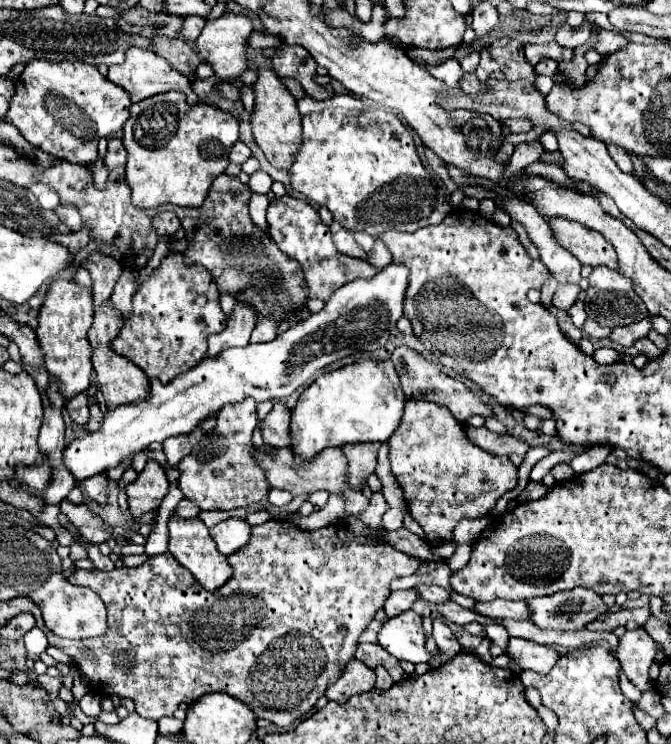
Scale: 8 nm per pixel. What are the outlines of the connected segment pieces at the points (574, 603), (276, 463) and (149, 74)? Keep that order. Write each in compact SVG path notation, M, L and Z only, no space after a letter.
M586 587L536 597L526 601L526 605L530 611L530 621L544 631L580 631L608 611L602 597Z
M254 447L252 451L254 461L264 469L266 479L271 488L290 491L294 495L310 495L314 491L328 491L328 493L342 493L346 499L350 499L352 491L348 487L348 483L344 481L344 473L346 473L346 459L344 453L340 449L326 449L320 451L318 455L314 455L310 461L302 461L298 463L294 451L290 447L282 447L282 449L262 449L262 447Z
M128 47L124 63L120 63L120 65L110 65L106 77L108 77L112 83L124 87L124 91L130 93L132 103L138 103L138 101L142 101L142 99L146 99L146 97L152 97L152 95L164 93L164 91L180 91L180 93L184 93L184 95L188 97L188 103L196 103L196 101L198 101L196 93L194 93L192 87L190 87L188 77L184 77L182 73L174 71L174 69L168 65L166 59L158 57L158 55L152 53L152 51L144 51L144 49L140 49L140 47Z

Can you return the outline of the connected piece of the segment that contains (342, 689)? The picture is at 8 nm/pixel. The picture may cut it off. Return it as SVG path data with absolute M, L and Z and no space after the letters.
M352 659L342 669L342 675L328 685L326 697L336 703L346 703L352 695L370 691L374 687L374 679L376 675L372 669L364 667L364 663L360 663L358 659Z

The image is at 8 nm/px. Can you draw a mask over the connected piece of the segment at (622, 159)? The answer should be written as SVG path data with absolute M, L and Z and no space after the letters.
M608 145L608 153L612 155L612 159L616 161L616 165L624 171L624 173L632 173L634 167L632 167L632 161L630 161L630 155L626 151L620 151L620 147L612 147Z

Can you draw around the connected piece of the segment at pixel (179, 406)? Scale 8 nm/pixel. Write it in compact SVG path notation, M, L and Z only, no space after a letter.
M392 263L376 277L356 279L336 289L320 313L294 323L274 341L224 349L216 357L202 359L166 385L152 377L146 399L106 411L98 431L88 431L84 437L74 439L62 449L64 467L76 481L82 481L96 473L104 473L110 467L122 465L124 459L132 461L136 453L154 441L162 443L168 437L192 433L202 421L218 415L226 403L240 403L246 397L262 403L292 395L330 363L344 359L354 351L376 351L384 347L390 329L396 327L396 321L402 317L406 289L408 267Z

